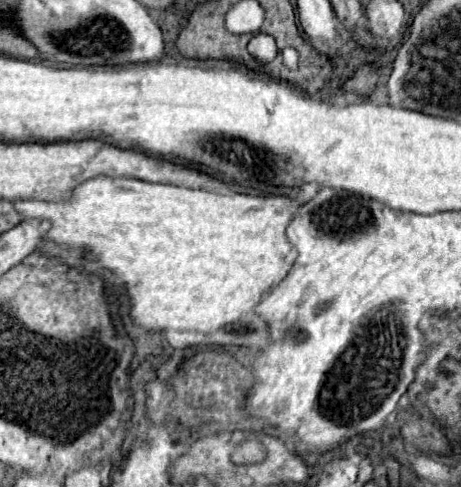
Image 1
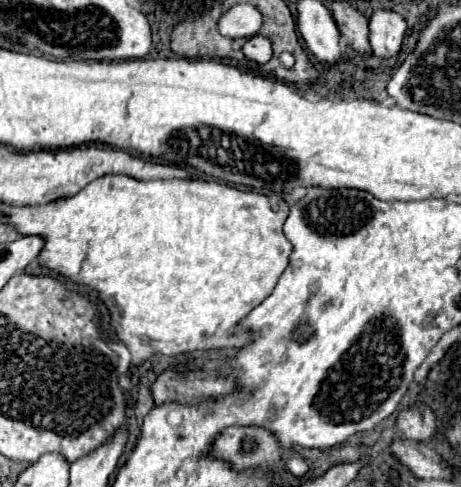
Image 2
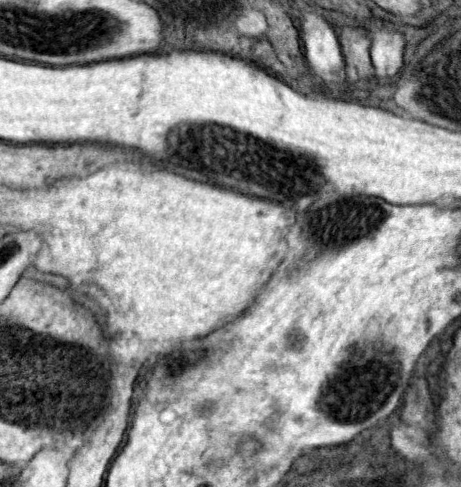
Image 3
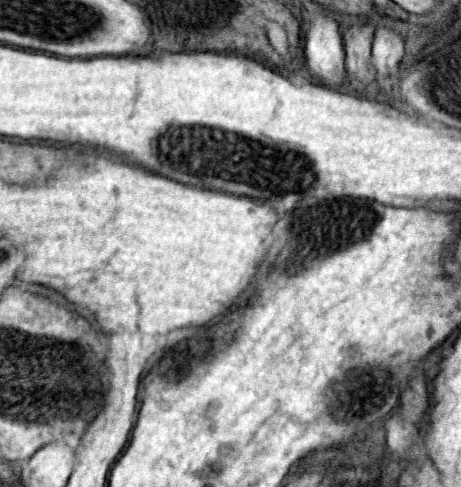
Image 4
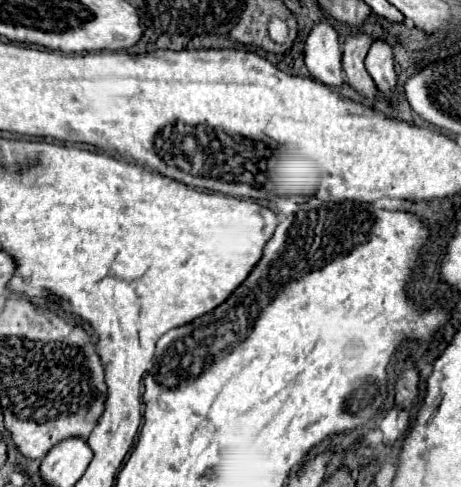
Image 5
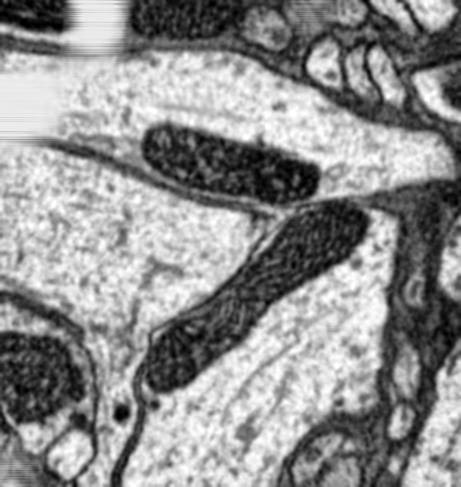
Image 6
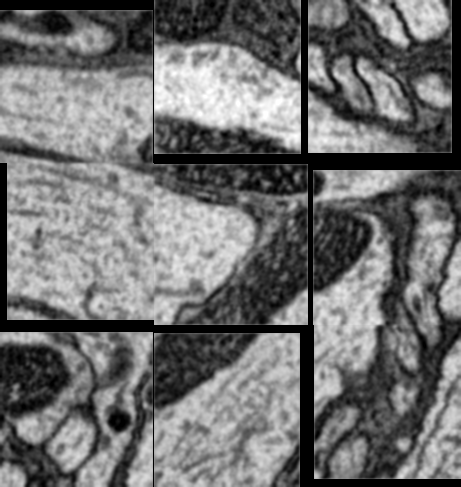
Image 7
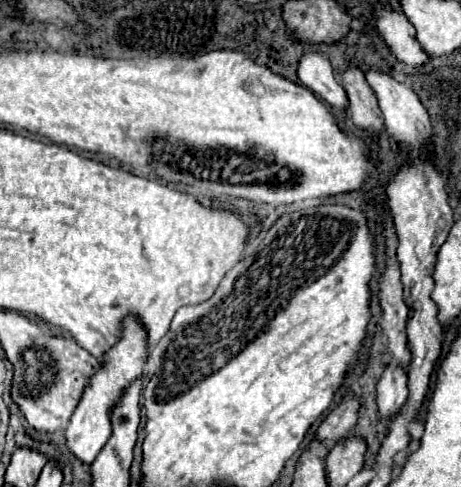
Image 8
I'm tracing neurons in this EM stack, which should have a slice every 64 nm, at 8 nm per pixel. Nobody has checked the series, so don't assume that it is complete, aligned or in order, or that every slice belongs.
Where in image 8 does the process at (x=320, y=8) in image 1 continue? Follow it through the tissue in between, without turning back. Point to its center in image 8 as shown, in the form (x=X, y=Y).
(x=315, y=71)

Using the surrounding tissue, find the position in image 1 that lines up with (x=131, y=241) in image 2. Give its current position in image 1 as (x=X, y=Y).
(x=142, y=234)

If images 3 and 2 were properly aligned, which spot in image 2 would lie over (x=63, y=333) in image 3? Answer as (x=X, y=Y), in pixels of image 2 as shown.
(x=53, y=331)

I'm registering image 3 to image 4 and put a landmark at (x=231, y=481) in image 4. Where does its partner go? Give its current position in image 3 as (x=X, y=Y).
(x=228, y=479)

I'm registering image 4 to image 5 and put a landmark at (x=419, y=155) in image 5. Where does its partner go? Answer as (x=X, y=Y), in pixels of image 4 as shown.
(x=422, y=152)

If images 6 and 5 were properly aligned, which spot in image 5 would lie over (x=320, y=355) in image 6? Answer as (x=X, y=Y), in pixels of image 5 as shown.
(x=323, y=357)

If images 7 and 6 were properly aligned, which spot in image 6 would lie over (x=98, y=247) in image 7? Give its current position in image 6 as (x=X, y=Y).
(x=87, y=250)

